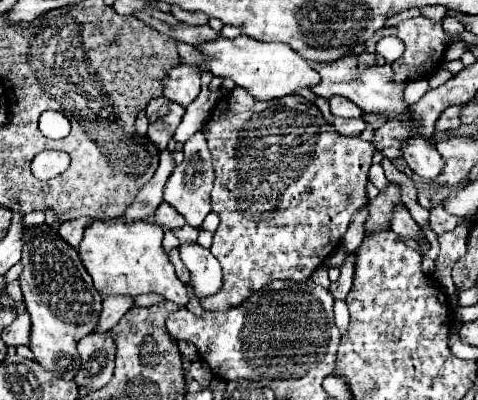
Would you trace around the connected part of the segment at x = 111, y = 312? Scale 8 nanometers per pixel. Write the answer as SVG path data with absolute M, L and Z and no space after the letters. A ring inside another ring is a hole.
M113 295L113 297L107 297L103 301L103 311L101 311L101 317L99 317L99 323L95 327L95 331L109 331L113 329L113 325L119 323L119 319L133 307L133 297L127 297L127 295Z

